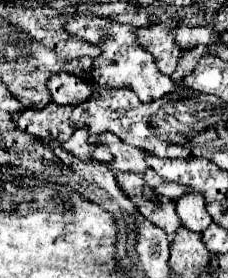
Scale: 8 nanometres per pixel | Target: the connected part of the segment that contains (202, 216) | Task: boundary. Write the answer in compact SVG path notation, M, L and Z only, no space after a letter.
M188 193L188 195L180 197L178 199L178 215L182 219L182 225L196 233L202 233L212 223L212 217L206 211L202 193Z

